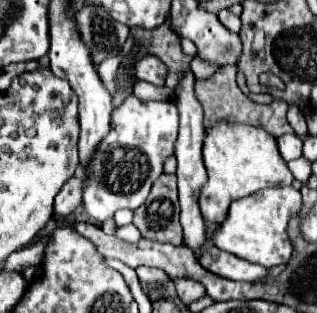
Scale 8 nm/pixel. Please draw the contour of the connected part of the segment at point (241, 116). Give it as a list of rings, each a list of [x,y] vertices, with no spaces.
[[[221,67],[213,77],[201,81],[197,79],[197,85],[195,85],[195,95],[197,99],[203,103],[203,109],[205,109],[205,127],[209,127],[211,123],[219,121],[219,119],[225,119],[225,121],[235,121],[235,123],[249,123],[249,125],[255,125],[255,127],[261,127],[265,129],[267,133],[271,133],[273,137],[281,137],[285,133],[293,133],[289,121],[287,121],[287,103],[283,101],[273,101],[269,105],[261,105],[261,103],[255,103],[251,101],[237,85],[235,81],[235,75],[237,75],[237,67]]]

